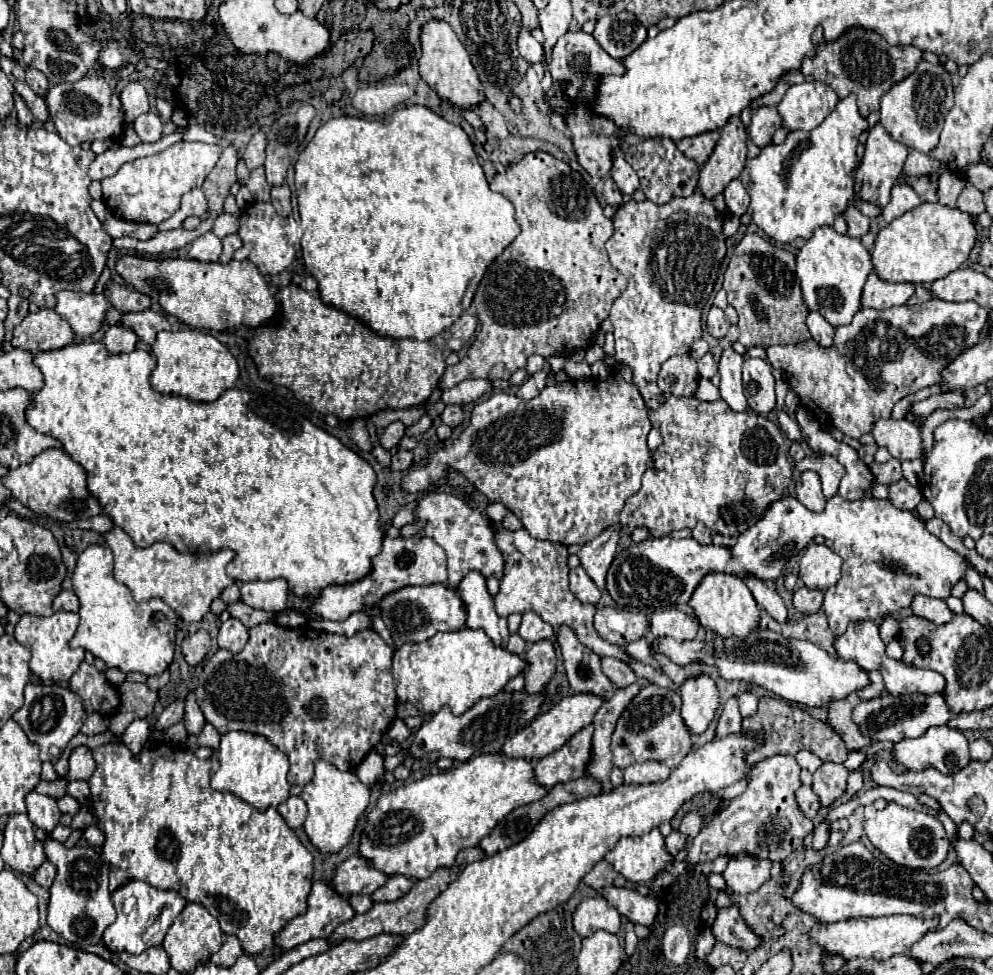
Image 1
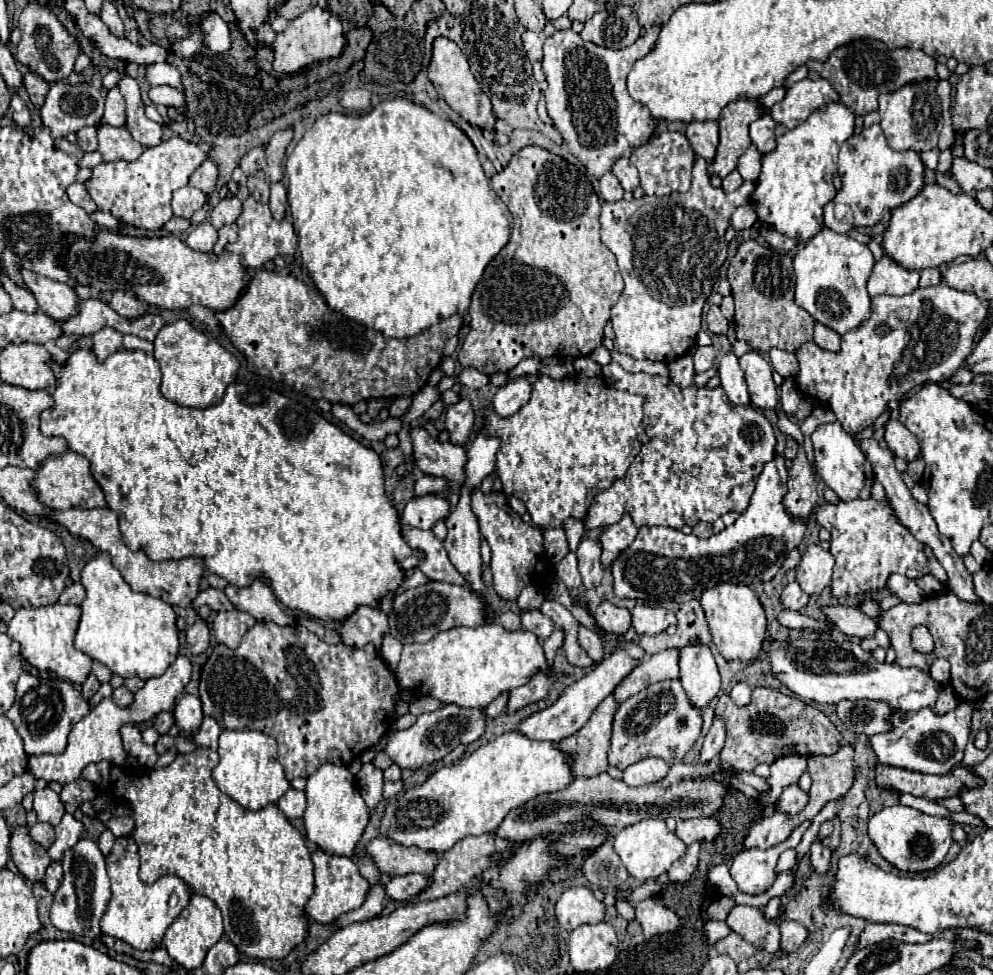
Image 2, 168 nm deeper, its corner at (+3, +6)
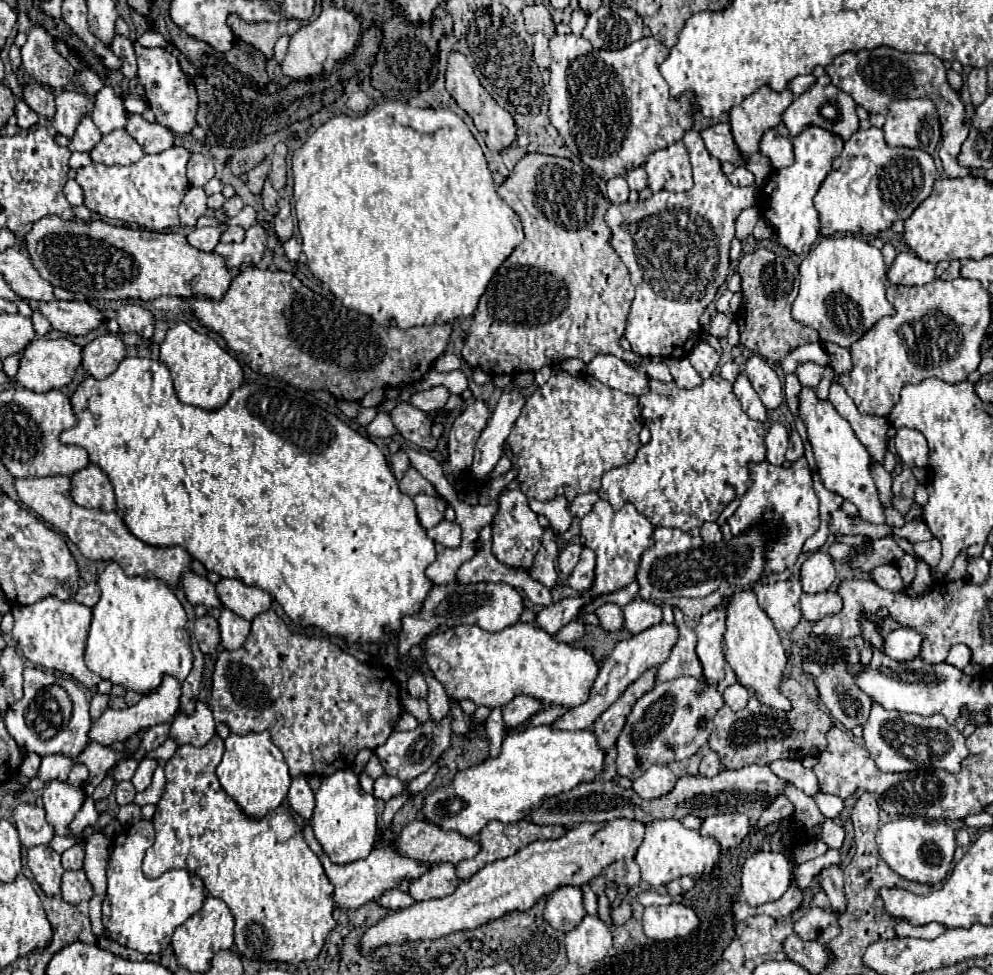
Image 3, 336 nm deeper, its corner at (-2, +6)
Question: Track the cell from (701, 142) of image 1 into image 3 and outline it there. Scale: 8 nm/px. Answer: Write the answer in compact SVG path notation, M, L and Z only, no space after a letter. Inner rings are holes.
M727 122L709 126L707 130L701 132L707 150L711 152L711 156L719 158L721 162L733 162L733 164L747 164L749 160L739 152L733 134L731 134L731 126Z

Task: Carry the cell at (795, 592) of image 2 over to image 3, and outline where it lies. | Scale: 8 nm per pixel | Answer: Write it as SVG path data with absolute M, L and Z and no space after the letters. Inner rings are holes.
M793 580L775 582L775 584L753 582L749 590L755 592L759 606L771 618L771 622L775 624L781 636L787 636L799 624L801 620L799 596L803 594L799 582L793 582Z

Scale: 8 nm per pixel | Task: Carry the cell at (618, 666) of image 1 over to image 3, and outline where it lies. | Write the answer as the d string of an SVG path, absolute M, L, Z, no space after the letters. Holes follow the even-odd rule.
M573 620L573 622L569 622L567 626L563 626L563 628L553 636L553 640L557 640L557 642L575 642L575 640L579 640L579 638L583 636L583 632L585 632L585 626L579 624L577 620Z

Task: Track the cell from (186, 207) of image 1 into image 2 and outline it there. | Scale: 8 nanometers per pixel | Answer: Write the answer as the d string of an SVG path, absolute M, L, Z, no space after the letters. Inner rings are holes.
M184 186L178 188L172 196L172 210L174 216L182 216L182 218L190 218L196 210L200 210L206 202L206 196L192 186Z

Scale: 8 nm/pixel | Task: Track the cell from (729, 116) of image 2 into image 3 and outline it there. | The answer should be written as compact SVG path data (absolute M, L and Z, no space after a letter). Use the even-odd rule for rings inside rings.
M761 86L755 94L745 98L739 106L733 106L729 112L731 132L739 150L745 156L759 152L761 136L781 124L783 112L795 100L791 90L775 92L769 86Z

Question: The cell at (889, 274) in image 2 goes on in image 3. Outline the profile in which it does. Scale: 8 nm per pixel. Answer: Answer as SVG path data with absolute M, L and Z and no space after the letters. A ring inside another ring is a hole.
M901 252L887 272L891 284L921 286L935 280L935 264L917 258L913 252Z

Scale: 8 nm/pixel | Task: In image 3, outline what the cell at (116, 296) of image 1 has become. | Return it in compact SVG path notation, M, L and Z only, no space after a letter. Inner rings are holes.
M127 304L117 310L115 316L121 334L139 334L149 340L153 336L153 314L141 306Z

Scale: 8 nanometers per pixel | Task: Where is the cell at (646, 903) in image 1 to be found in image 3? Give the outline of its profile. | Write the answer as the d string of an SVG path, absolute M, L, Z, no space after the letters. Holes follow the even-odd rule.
M671 902L667 906L647 906L643 912L643 930L653 940L685 938L699 926L693 908Z

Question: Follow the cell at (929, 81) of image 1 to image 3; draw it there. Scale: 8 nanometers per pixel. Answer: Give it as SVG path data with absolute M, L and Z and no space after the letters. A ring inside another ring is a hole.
M929 98L891 102L883 132L887 146L921 148L933 154L941 140L935 104Z

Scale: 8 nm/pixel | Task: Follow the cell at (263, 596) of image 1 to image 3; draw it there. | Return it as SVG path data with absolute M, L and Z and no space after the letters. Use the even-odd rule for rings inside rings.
M221 578L215 588L221 604L245 620L253 620L255 614L271 608L271 596L265 590L245 586L237 578Z

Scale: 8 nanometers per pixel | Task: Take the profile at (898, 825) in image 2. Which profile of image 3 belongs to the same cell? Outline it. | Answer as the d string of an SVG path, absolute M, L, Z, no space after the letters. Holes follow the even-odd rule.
M897 818L879 828L877 846L879 846L879 856L901 878L935 886L945 880L951 868L955 852L955 832L945 820L939 820L935 824L923 818Z

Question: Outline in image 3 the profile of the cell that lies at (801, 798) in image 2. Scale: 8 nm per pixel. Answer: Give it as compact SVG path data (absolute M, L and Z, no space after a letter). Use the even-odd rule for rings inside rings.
M787 796L777 798L767 810L763 810L763 814L759 816L755 828L761 830L761 828L765 828L765 826L769 826L769 824L773 824L773 822L781 822L781 820L789 818L791 814L793 814L793 804L789 802L789 798L787 798Z

